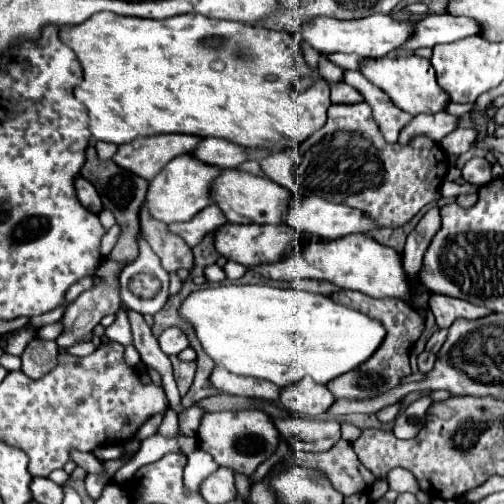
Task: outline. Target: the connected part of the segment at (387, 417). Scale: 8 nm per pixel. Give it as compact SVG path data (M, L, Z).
M395 402L393 406L385 406L383 410L379 410L379 412L377 412L377 418L379 418L381 422L393 422L395 416L399 414L399 410L401 410L401 402Z

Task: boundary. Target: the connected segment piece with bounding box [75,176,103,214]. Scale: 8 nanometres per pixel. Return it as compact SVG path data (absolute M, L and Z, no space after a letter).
M77 176L77 178L75 178L75 190L77 190L77 198L81 200L81 204L83 204L85 208L89 208L89 210L95 212L95 214L101 212L101 208L103 208L101 198L99 198L97 190L93 188L93 184L91 184L89 180L85 180L83 176Z

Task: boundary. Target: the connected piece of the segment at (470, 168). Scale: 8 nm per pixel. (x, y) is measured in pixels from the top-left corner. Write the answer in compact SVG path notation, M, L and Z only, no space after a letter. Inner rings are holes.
M483 156L479 158L471 158L465 168L463 168L463 178L469 182L469 184L477 184L477 186L485 186L487 182L491 182L491 162Z

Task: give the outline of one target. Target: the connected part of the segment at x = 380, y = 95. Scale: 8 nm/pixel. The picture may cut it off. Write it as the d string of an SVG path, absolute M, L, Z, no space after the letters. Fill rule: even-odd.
M345 70L343 80L353 86L357 92L361 92L363 100L371 106L373 110L373 120L377 122L383 138L387 142L395 142L399 136L399 130L413 118L411 114L405 114L403 110L399 110L389 96L385 96L385 92L381 92L377 86L373 86L361 72L355 70Z

